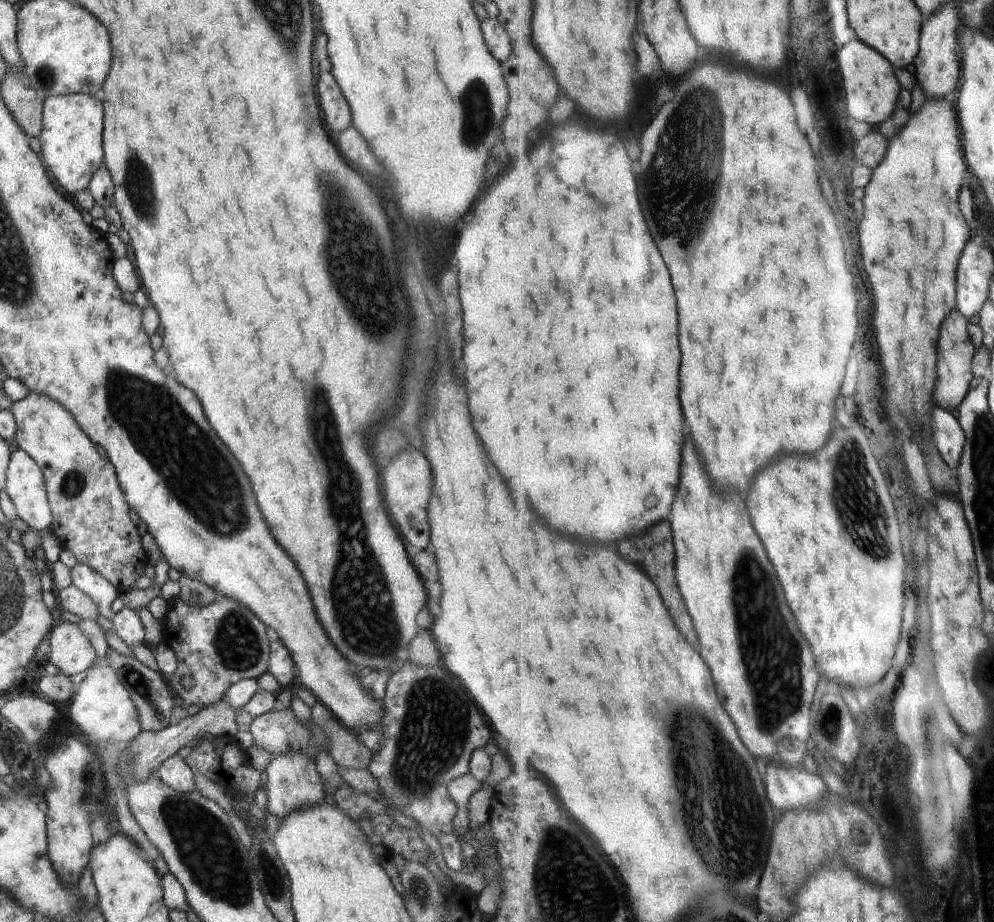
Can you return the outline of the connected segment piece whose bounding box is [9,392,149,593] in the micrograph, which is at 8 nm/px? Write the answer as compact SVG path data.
M29 392L23 400L13 402L9 411L14 415L17 424L15 439L18 448L32 457L44 476L53 516L49 530L58 540L59 546L70 550L80 564L104 576L120 593L136 589L135 583L144 575L144 568L149 562L140 543L139 529L130 519L130 506L120 488L114 465L102 458L95 443L78 426L72 413L56 400L48 398L48 395Z

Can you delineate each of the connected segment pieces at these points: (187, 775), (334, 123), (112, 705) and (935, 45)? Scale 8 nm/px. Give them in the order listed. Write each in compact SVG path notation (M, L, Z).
M178 754L165 760L157 770L157 775L166 786L180 794L188 794L197 790L194 782L195 774L188 768L186 761Z
M324 72L320 76L320 96L322 96L322 108L326 114L326 122L332 128L332 132L342 133L350 124L352 124L352 112L350 106L346 102L346 98L342 96L336 80L332 78L332 74Z
M105 658L98 659L98 662L92 670L88 670L86 678L71 698L70 718L86 736L90 736L90 740L94 740L92 744L103 744L111 740L120 747L142 731L140 716L136 712L136 706L128 690L124 688L116 672L105 663Z
M954 1L946 4L940 12L936 12L936 16L926 19L924 23L921 54L918 55L917 62L914 64L913 73L927 97L950 94L956 88L956 84L960 84L963 64L958 54L958 46L961 45L958 42L958 32L962 22L964 17L961 9Z

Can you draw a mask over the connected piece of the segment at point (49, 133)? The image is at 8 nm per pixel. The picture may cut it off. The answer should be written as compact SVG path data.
M89 94L52 96L43 100L42 130L39 136L40 155L54 178L69 194L88 190L92 176L104 166L102 102Z

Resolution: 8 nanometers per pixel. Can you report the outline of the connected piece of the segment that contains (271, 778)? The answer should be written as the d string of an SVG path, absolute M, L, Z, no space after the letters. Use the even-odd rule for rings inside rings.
M304 752L296 754L286 754L286 756L273 757L266 768L266 784L268 787L267 801L265 807L266 817L268 814L274 815L277 822L282 824L282 820L306 806L318 806L324 800L325 790L322 784L322 778L316 770L316 761Z

